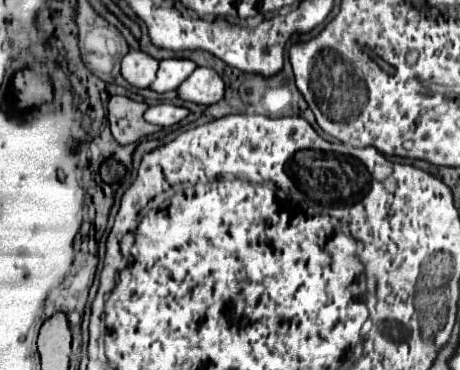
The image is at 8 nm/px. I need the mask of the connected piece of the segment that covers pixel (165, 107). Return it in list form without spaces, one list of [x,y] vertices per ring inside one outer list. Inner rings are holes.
[[[159,103],[159,105],[151,105],[145,113],[145,121],[147,123],[155,123],[159,127],[171,127],[181,123],[191,111],[187,107],[181,105],[173,105],[173,103]]]

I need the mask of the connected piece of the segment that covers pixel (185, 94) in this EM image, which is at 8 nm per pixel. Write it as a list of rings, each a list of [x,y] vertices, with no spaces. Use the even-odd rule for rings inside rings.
[[[197,67],[187,81],[179,87],[179,97],[185,101],[201,103],[201,105],[213,105],[217,103],[225,93],[223,79],[215,69],[209,67]]]

